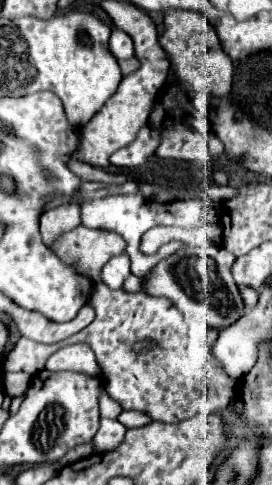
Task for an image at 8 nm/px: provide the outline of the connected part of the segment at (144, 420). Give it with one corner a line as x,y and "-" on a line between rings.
122,412
120,416
118,416
118,422
122,422
126,428
138,428
138,426
144,426
144,424
148,424
148,422
152,422
150,420
150,416
146,416
146,414
142,414
142,412

